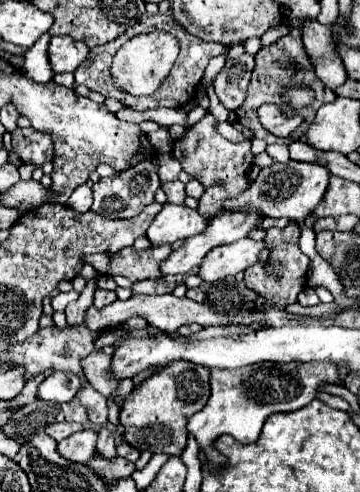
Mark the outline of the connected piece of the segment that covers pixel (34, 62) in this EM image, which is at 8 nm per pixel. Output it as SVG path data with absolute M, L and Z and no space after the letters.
M44 32L36 42L34 46L24 54L24 74L28 78L32 78L34 82L50 82L54 78L54 72L50 70L50 64L48 64L48 56L46 56L46 48L48 48L48 42L50 42L50 34Z

